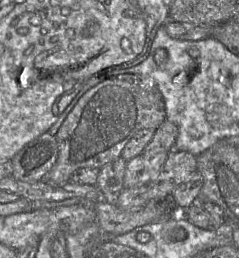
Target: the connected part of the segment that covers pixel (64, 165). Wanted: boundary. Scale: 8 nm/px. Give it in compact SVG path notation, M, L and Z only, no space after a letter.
M108 75L76 103L59 128L58 157L44 177L53 186L63 186L81 168L100 170L121 157L123 148L138 132L156 130L166 120L163 96L154 80L145 75Z

